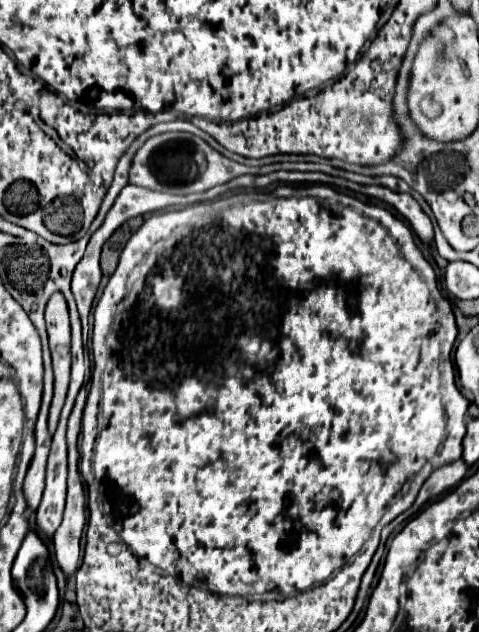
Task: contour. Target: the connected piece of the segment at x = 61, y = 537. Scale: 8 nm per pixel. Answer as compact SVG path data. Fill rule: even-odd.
M81 476L67 478L67 506L61 526L53 536L55 558L63 574L69 578L77 572L81 560L81 534L85 526L85 496Z

